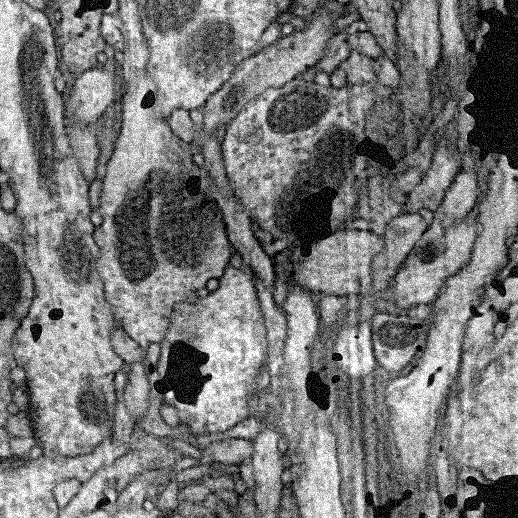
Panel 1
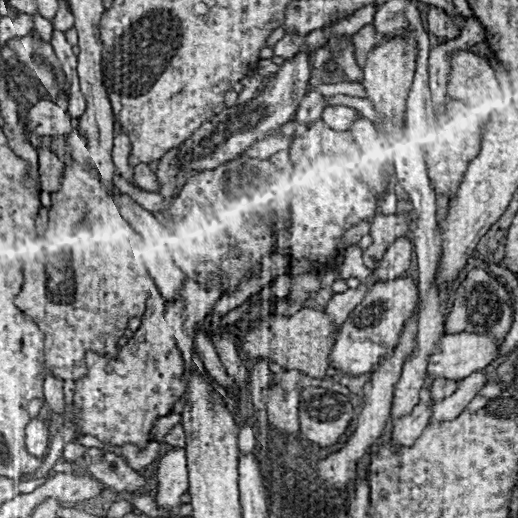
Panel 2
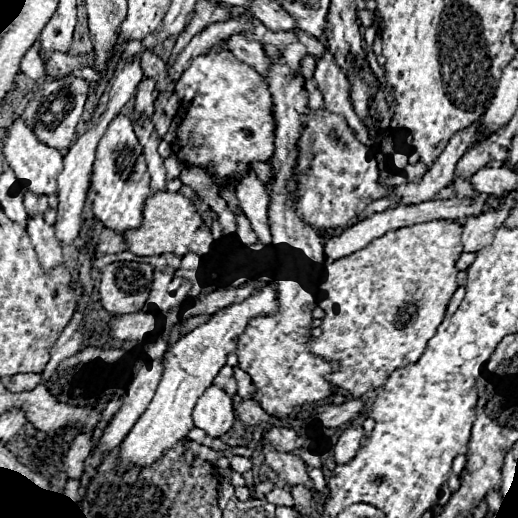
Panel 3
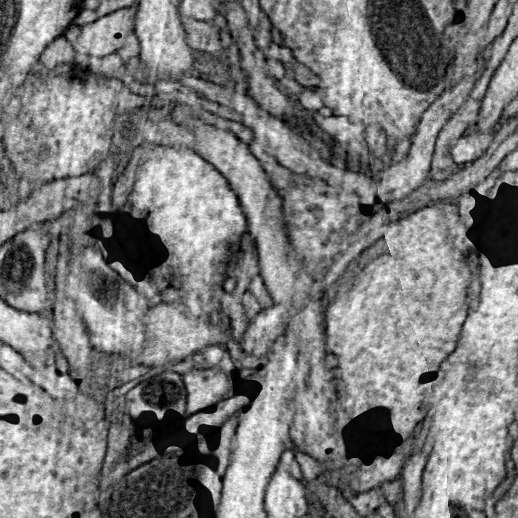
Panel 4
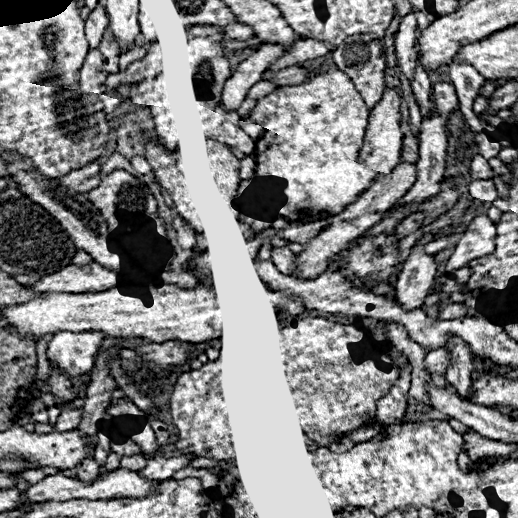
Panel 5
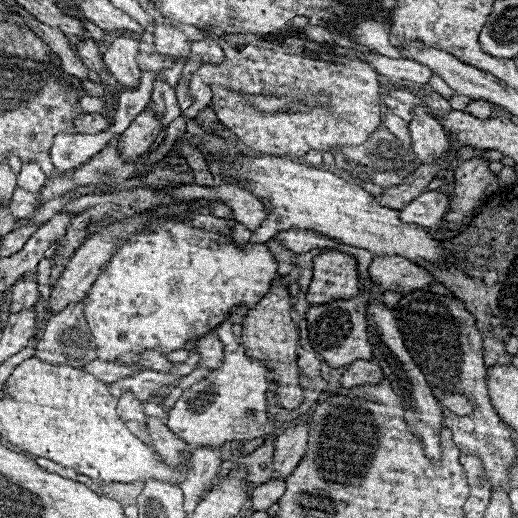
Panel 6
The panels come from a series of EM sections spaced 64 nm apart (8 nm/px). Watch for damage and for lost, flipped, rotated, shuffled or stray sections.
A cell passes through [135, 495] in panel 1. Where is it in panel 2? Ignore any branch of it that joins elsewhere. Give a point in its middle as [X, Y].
[47, 511]

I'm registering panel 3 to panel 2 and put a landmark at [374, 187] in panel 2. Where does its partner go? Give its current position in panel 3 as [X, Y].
[193, 53]

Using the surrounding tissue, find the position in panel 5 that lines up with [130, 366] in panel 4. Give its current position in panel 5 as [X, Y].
[147, 161]

